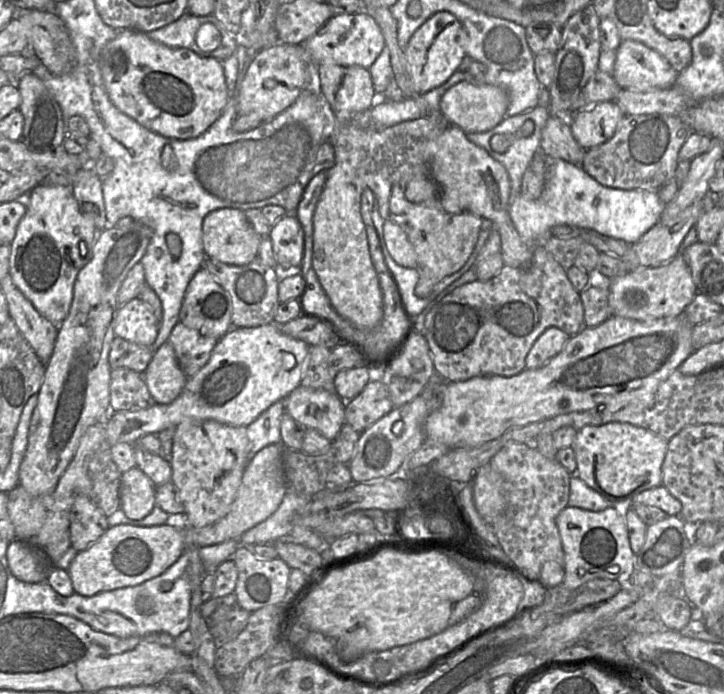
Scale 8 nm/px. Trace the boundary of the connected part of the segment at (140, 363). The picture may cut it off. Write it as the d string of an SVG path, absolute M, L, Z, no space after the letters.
M115 337L112 341L108 362L111 370L128 368L143 374L149 362L152 360L154 351L147 347Z

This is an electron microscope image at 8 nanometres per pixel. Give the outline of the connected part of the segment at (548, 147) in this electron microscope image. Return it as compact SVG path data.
M551 115L542 130L540 152L548 160L562 159L581 166L587 150L575 140L570 123Z

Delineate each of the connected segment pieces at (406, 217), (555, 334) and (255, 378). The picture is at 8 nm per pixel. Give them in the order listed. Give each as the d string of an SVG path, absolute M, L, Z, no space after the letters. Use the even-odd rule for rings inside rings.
M439 113L439 115L424 116L380 130L364 129L346 121L338 121L333 131L329 142L334 148L335 163L327 171L327 179L313 215L312 265L333 308L359 329L372 329L383 318L383 297L378 273L370 257L366 226L360 212L361 194L364 189L369 188L374 193L382 218L398 224L412 244L420 274L415 287L415 294L418 297L427 297L438 282L462 268L474 250L482 226L482 218L469 212L450 214L442 208L439 186L425 160L427 143L450 125ZM409 182L415 185L417 193L422 193L423 202L412 203L406 199L405 190Z
M557 327L547 328L529 350L525 359L526 368L535 369L544 365L562 350L569 338L565 331Z
M271 323L249 328L231 328L214 347L209 361L192 377L187 377L181 394L170 404L153 403L147 409L109 413L106 417L105 431L111 457L121 473L136 467L133 444L144 435L155 434L175 428L184 421L215 420L231 426L247 427L261 413L277 401L285 400L297 388L305 373L305 364L310 346L299 339L292 338L282 332L279 325Z

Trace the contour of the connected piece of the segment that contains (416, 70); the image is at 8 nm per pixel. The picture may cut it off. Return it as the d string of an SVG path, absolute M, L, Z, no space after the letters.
M450 12L431 16L411 37L405 54L417 94L425 94L449 80L467 55L469 36L465 26Z

